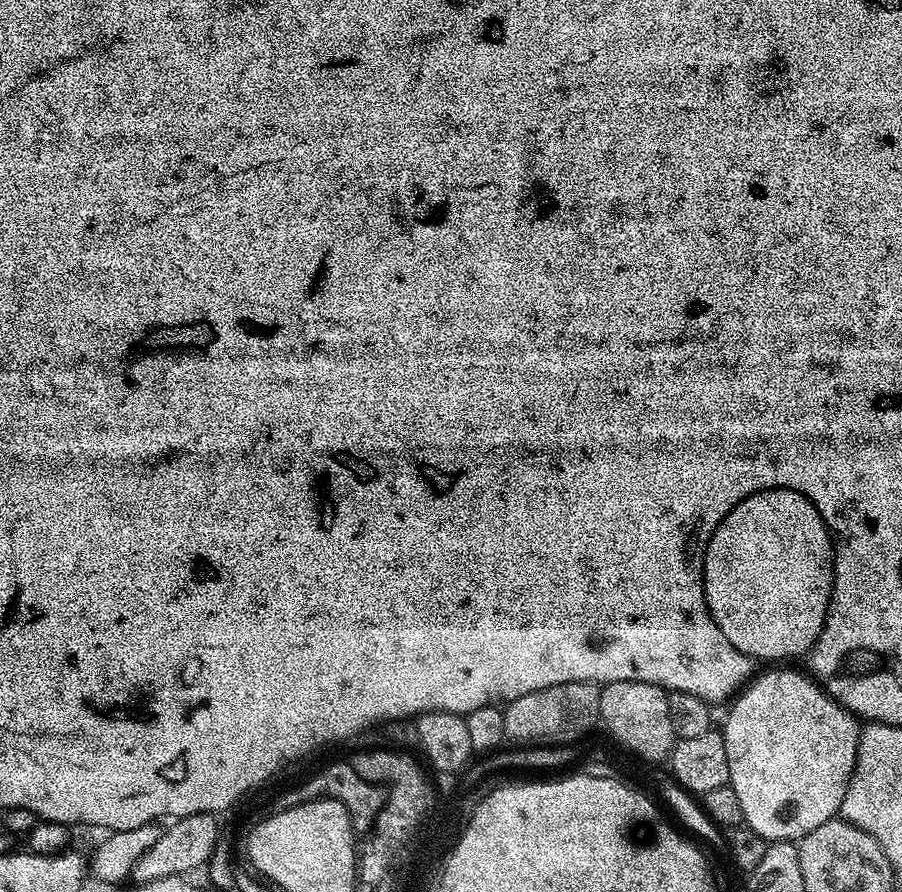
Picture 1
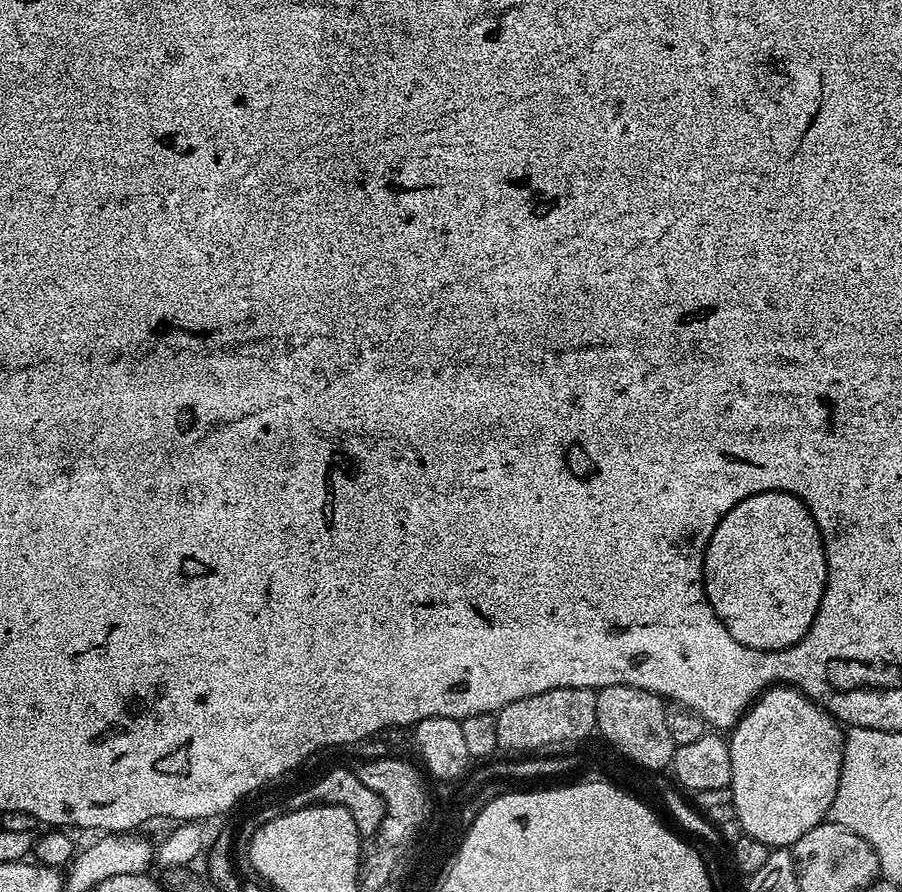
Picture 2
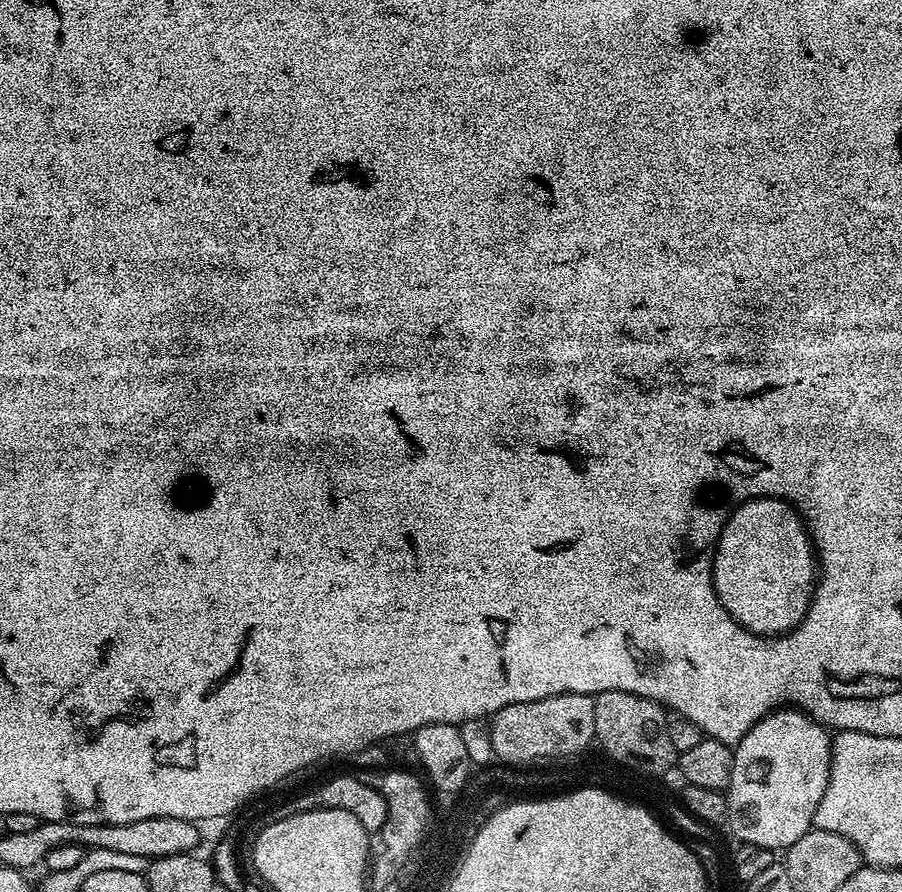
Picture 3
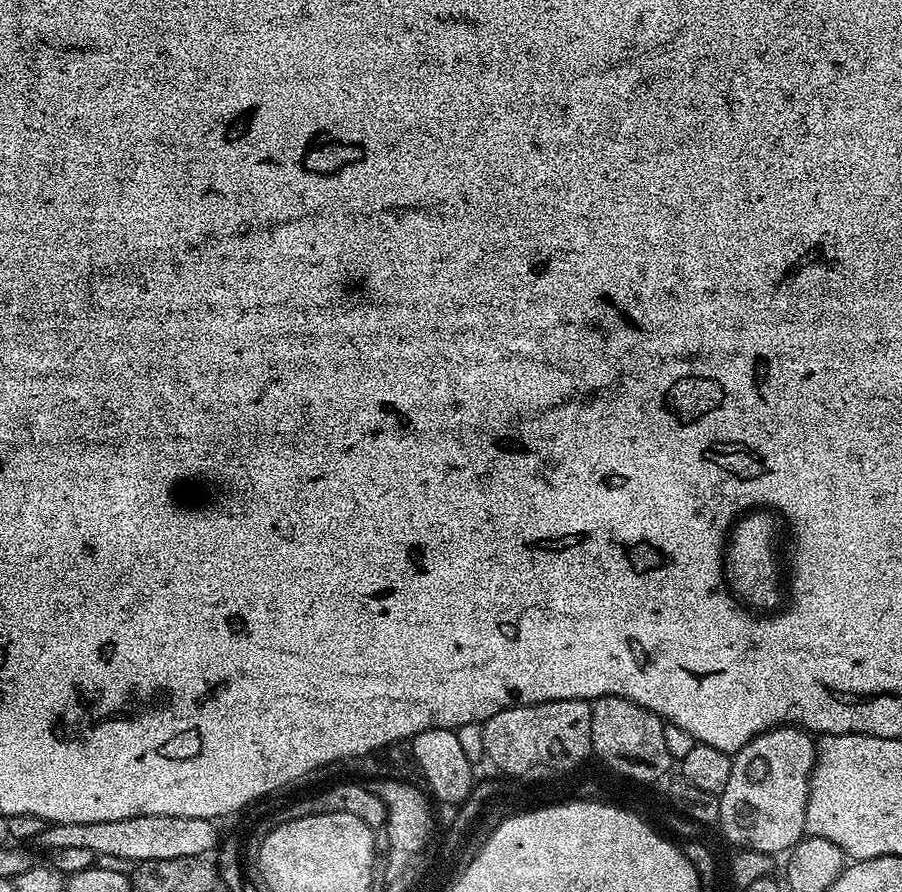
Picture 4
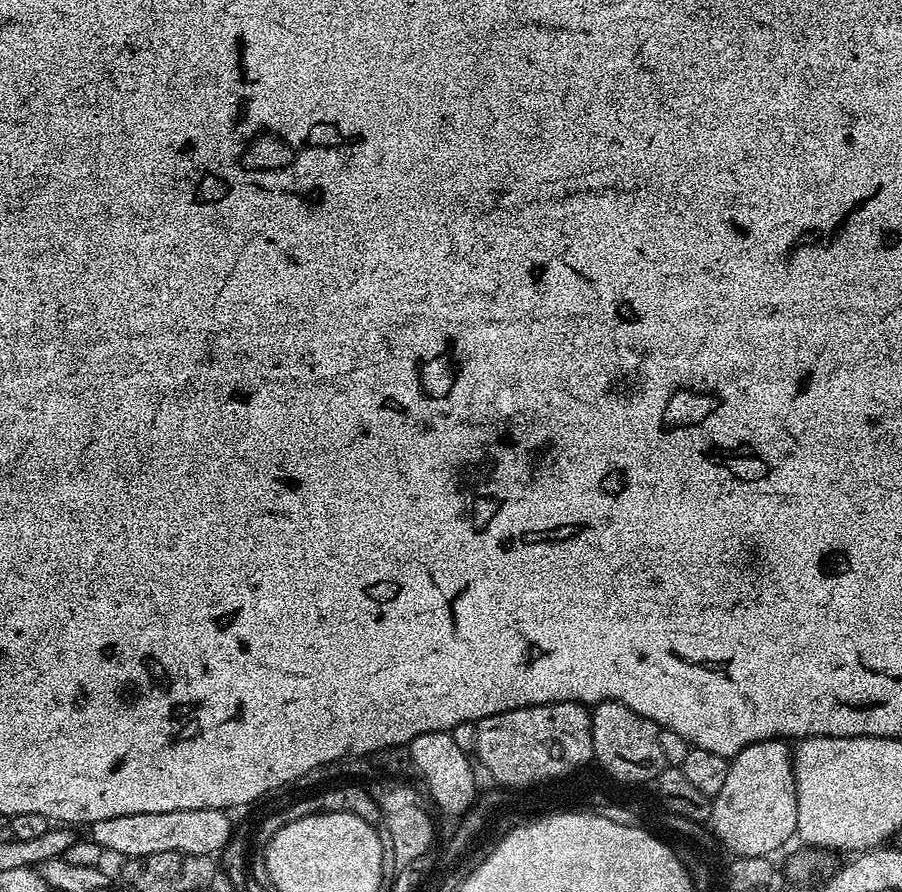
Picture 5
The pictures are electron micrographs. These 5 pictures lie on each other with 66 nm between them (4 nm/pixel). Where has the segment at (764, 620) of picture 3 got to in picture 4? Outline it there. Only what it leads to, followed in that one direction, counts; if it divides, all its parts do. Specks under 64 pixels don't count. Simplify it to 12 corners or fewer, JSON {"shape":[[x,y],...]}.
{"shape":[[753,510],[730,529],[724,575],[749,609],[782,604],[782,524]]}

